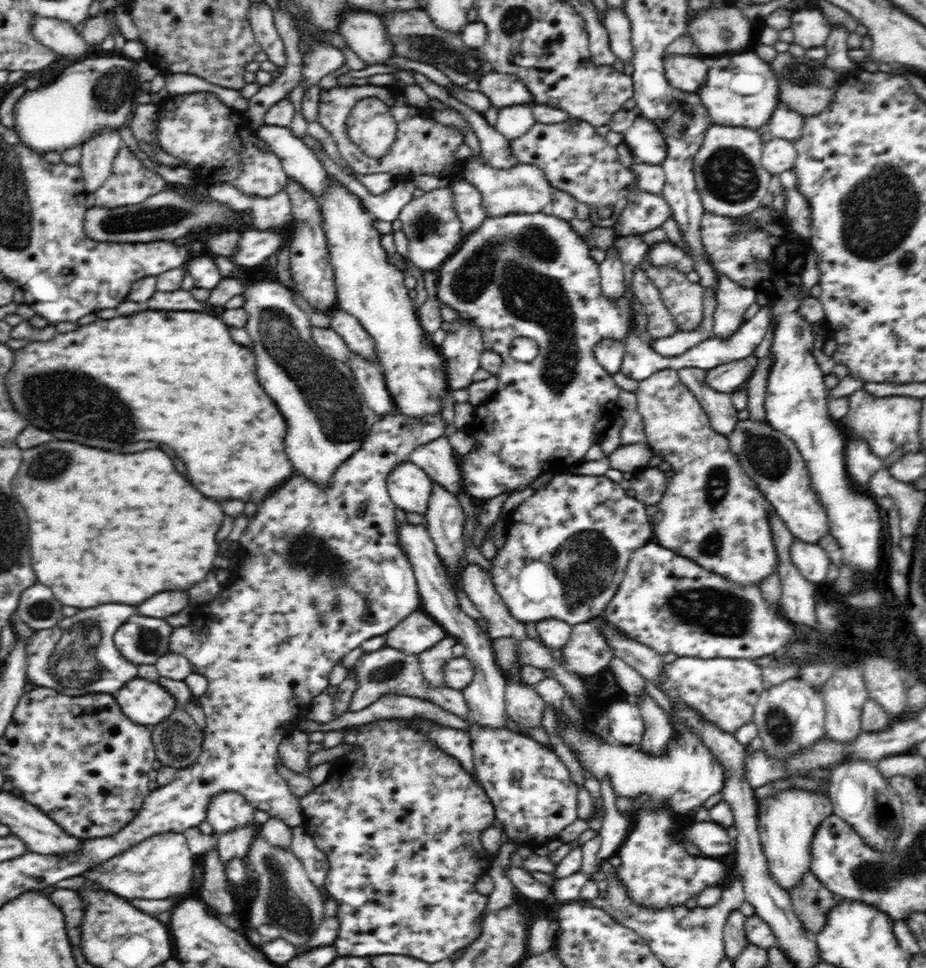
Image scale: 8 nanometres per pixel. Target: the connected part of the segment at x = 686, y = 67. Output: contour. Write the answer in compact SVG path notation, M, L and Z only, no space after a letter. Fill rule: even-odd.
M690 54L663 55L663 65L668 83L677 90L696 92L704 86L710 59L704 56Z

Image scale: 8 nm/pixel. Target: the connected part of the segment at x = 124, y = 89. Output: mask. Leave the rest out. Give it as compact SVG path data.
M101 53L96 58L87 58L82 61L78 60L66 67L58 77L52 82L46 83L44 88L38 88L34 92L26 92L18 104L15 104L13 115L15 124L13 126L18 137L26 143L30 149L44 155L46 152L62 153L68 148L78 144L84 144L106 127L114 127L118 130L130 122L130 116L137 106L136 97L138 96L140 78L136 72L136 63L126 56L107 56Z

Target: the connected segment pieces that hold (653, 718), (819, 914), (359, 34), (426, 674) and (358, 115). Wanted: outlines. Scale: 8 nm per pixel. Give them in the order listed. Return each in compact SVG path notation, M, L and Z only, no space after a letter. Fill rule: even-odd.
M644 691L638 698L631 697L632 703L640 709L645 730L638 748L650 755L666 752L667 744L675 737L675 726L670 724L668 714Z
M811 871L805 872L801 881L789 890L794 912L803 926L812 933L822 932L828 914L838 906L842 897L828 890Z
M348 10L342 14L340 24L338 24L338 34L344 36L344 40L358 57L368 66L372 64L386 64L390 57L394 57L391 47L390 37L386 31L386 25L382 23L378 15L374 15L364 10Z
M446 636L440 642L437 642L434 647L421 652L420 663L424 683L432 687L444 687L443 668L445 662L452 658L452 648L457 643L457 639L452 636Z
M366 97L353 106L346 120L350 142L370 158L383 157L397 138L397 122L386 103Z

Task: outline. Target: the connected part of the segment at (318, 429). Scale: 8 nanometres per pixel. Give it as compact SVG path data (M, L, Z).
M254 277L241 295L245 298L242 308L247 312L246 330L254 342L258 380L266 394L276 402L288 424L284 440L286 454L300 474L323 487L338 470L334 467L341 466L342 462L346 462L360 449L364 438L377 421L377 416L366 404L362 387L356 381L349 365L329 357L316 345L312 339L310 317L294 303L292 292L288 288L268 278Z

